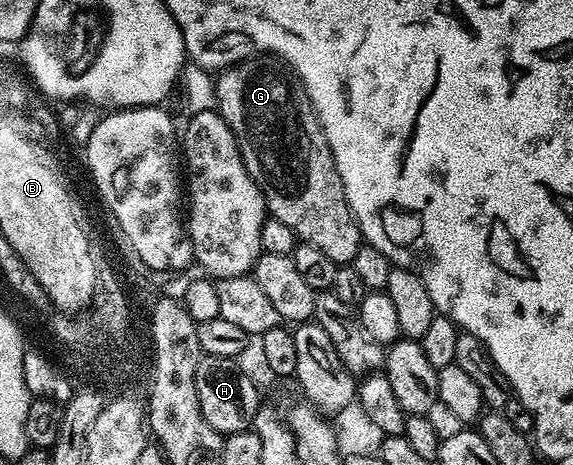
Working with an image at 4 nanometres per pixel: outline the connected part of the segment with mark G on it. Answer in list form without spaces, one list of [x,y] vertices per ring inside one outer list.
[[[259,55],[222,70],[214,80],[219,99],[217,111],[233,131],[245,167],[263,193],[268,214],[293,227],[296,238],[302,244],[318,247],[322,253],[329,255],[329,259],[333,259],[335,265],[350,266],[361,244],[359,224],[351,214],[329,143],[302,85],[288,72],[282,61],[264,59]]]

